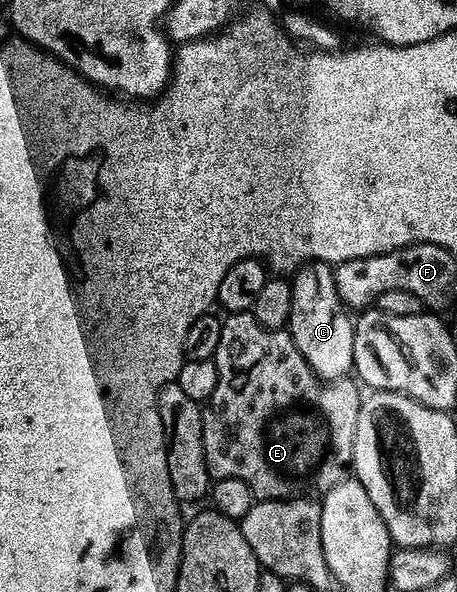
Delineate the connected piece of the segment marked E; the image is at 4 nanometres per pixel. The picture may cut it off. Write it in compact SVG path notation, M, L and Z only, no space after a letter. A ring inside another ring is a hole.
M251 312L230 314L222 321L219 348L212 359L219 372L219 384L215 384L215 392L203 406L203 448L210 479L243 480L257 500L287 498L300 491L301 481L311 477L313 469L328 458L352 463L362 387L349 376L322 382L295 348L288 329L263 328Z

